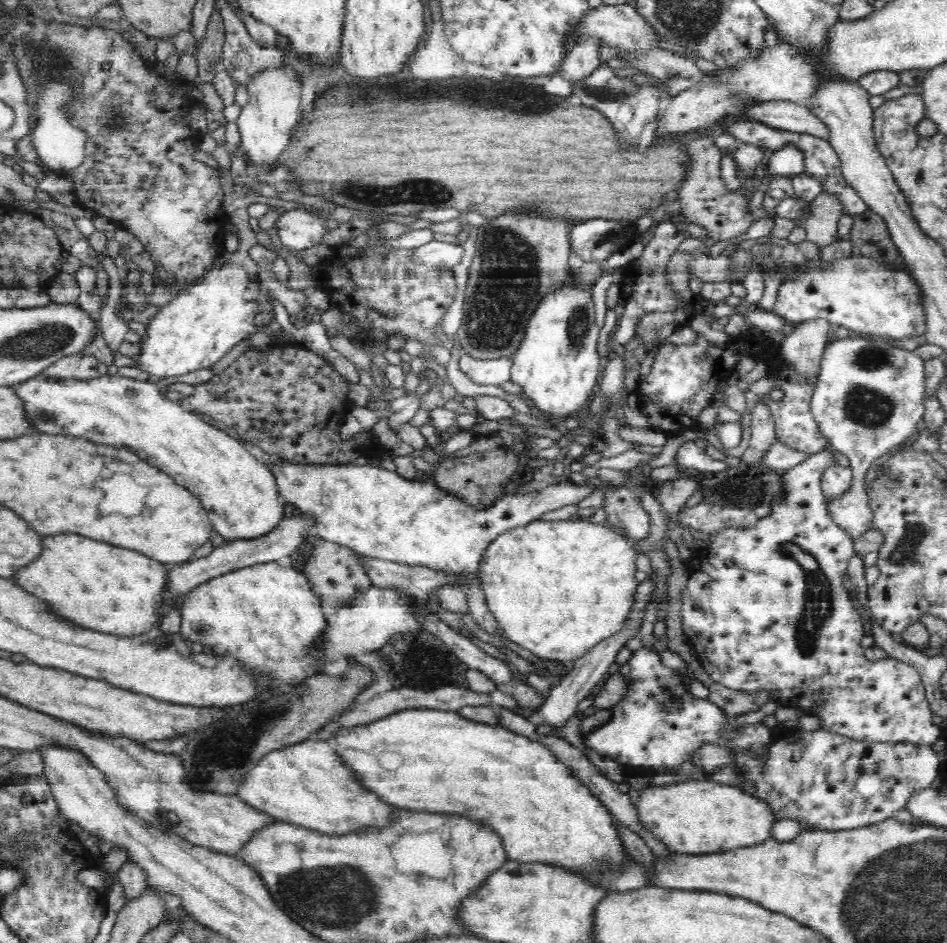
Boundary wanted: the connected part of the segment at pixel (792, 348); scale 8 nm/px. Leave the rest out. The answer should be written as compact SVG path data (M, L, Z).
M806 320L795 325L779 346L786 360L796 368L797 376L806 377L819 372L822 353L828 343L830 322Z

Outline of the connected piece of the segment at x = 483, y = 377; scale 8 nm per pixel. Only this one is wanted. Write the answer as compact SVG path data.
M461 354L459 367L472 382L484 386L501 386L510 380L512 370L511 357L494 357L490 360L478 360L473 356Z

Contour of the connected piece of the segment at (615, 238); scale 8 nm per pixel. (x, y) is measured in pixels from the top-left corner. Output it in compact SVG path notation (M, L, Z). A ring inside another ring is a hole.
M586 220L571 228L570 249L584 262L602 264L610 254L628 248L634 240L635 231L631 222Z

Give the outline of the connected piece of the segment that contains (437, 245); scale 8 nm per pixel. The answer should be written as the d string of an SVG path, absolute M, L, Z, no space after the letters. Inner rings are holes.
M432 239L413 250L414 260L436 268L452 269L462 260L464 251L461 244L453 244Z

